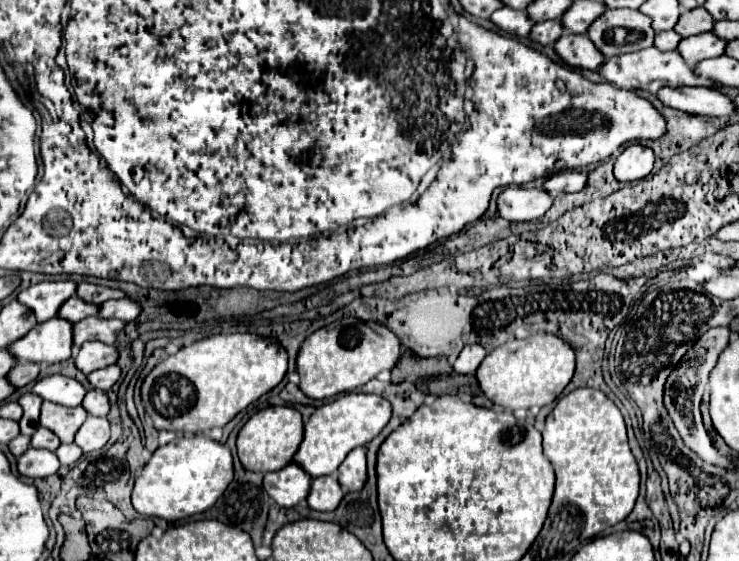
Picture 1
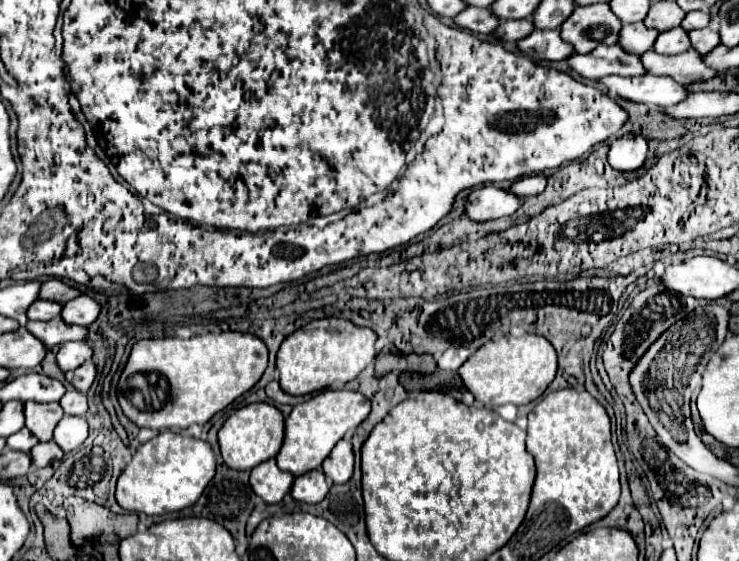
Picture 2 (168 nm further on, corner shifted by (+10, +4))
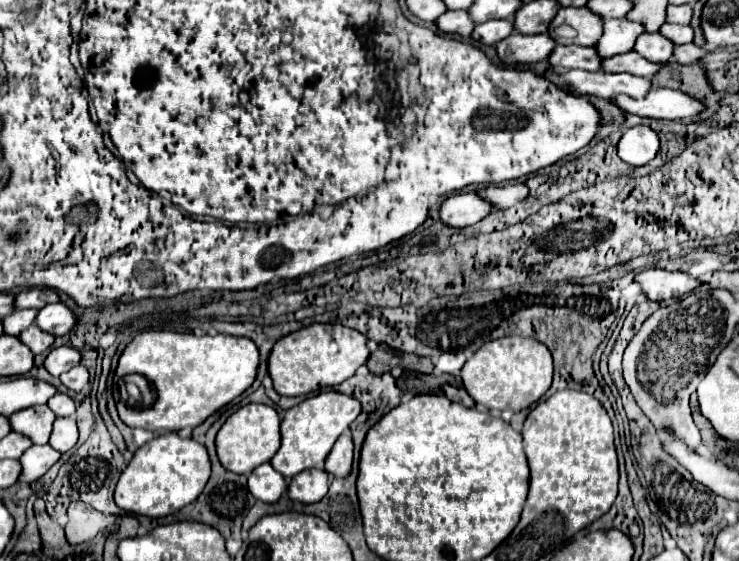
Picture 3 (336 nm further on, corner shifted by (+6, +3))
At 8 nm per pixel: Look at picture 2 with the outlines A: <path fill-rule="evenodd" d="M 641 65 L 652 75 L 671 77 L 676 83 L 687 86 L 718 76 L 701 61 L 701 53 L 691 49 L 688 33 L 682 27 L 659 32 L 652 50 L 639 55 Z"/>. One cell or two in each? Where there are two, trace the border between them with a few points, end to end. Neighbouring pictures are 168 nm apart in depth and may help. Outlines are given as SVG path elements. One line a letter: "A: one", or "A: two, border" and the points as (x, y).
A: two, border (690, 48), (677, 54), (666, 55), (652, 50)

